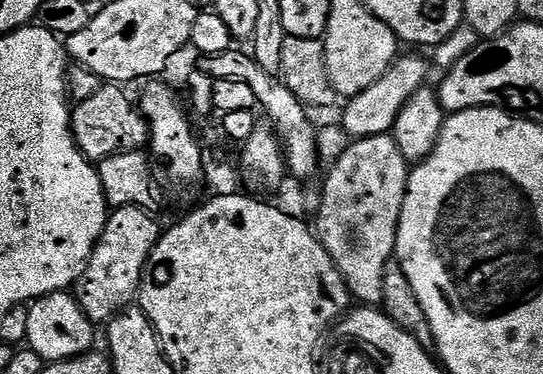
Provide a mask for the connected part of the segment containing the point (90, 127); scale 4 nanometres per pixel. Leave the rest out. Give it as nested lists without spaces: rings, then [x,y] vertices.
[[[103,84],[93,96],[80,99],[72,107],[71,125],[73,139],[83,156],[94,164],[116,154],[141,152],[149,144],[149,121],[141,115],[140,109],[124,94],[117,84]]]

